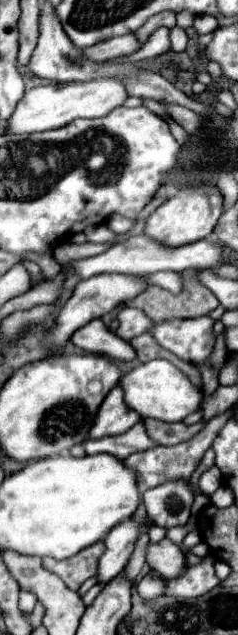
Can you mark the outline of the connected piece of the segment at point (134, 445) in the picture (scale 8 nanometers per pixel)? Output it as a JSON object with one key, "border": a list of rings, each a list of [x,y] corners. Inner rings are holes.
{"border":[[[136,423],[134,427],[130,427],[126,433],[122,435],[114,435],[114,437],[102,437],[102,439],[88,439],[84,443],[84,449],[88,455],[98,455],[98,453],[108,453],[114,455],[116,459],[126,459],[132,453],[138,451],[146,451],[150,447],[154,447],[156,443],[152,443],[144,431],[142,423]]]}

